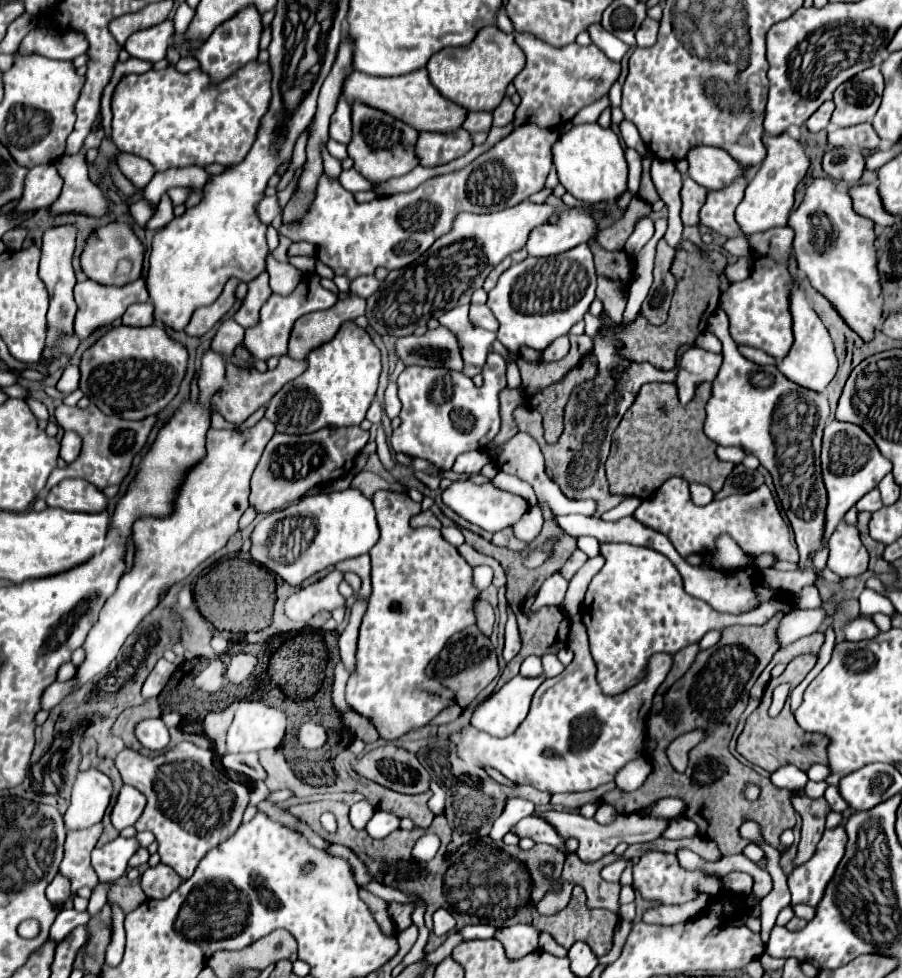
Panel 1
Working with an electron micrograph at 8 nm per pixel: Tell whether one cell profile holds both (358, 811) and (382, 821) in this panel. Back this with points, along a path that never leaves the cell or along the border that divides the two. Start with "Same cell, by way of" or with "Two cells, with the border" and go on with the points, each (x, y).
Two cells, with the border (365, 829), (366, 824), (369, 823), (370, 818), (374, 815), (375, 810)

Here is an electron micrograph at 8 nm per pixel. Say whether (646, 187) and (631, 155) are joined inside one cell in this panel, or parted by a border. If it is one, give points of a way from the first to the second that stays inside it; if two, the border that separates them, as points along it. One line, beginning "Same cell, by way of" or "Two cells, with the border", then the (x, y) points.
Two cells, with the border (638, 197), (639, 187), (641, 184), (641, 173), (643, 170), (643, 159)

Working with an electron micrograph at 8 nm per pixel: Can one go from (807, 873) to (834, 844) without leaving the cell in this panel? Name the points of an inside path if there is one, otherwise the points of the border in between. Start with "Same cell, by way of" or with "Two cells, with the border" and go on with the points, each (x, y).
Same cell, by way of (823, 861)

